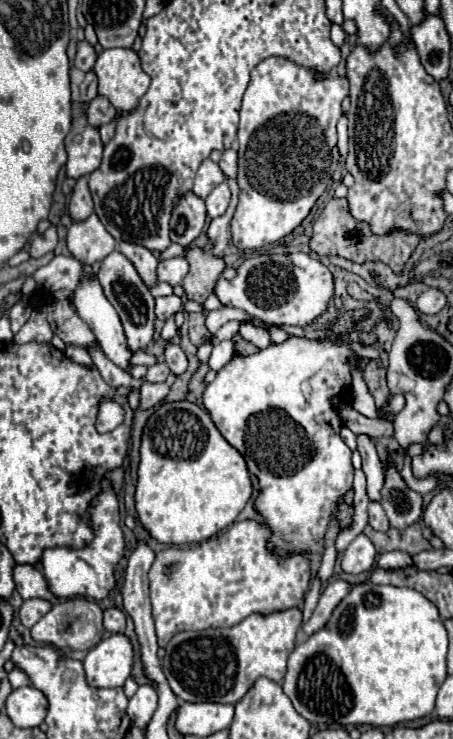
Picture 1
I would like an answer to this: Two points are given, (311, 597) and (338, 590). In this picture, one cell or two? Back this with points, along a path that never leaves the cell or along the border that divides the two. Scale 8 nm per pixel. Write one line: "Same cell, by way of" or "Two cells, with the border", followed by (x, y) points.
Two cells, with the border (303, 623), (308, 622), (308, 620), (312, 617), (312, 614), (316, 609), (318, 600), (320, 599), (320, 591)

